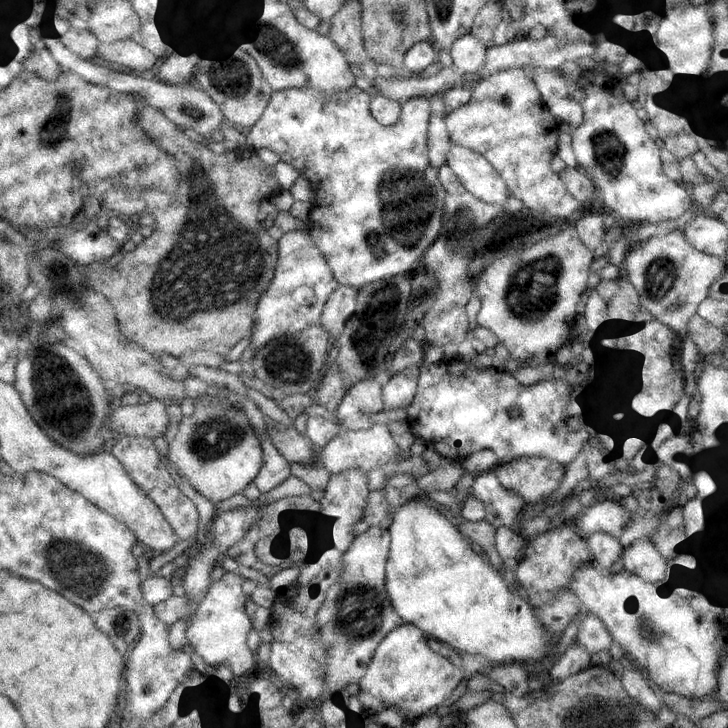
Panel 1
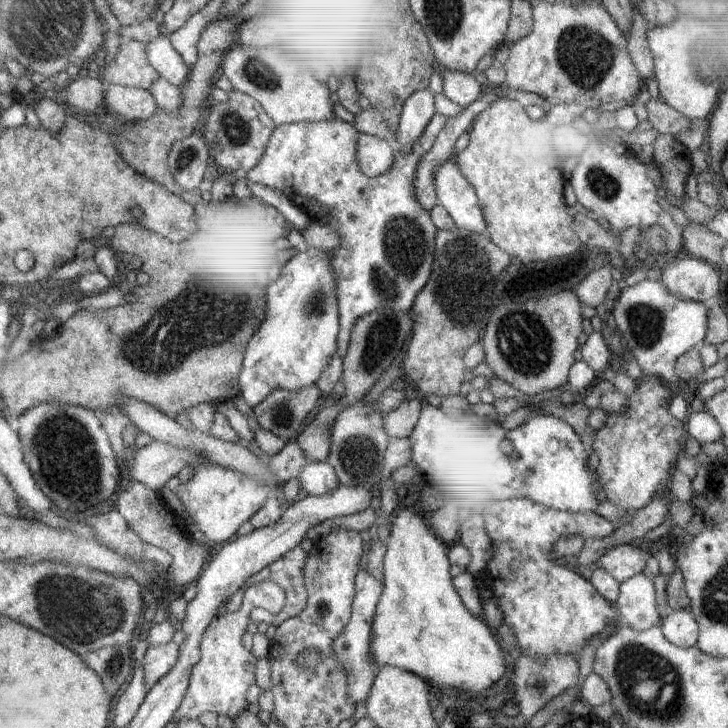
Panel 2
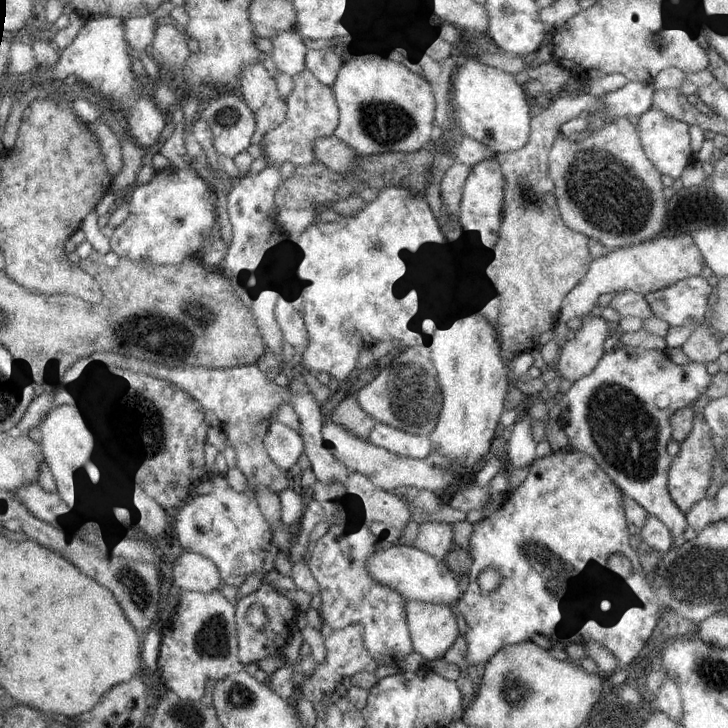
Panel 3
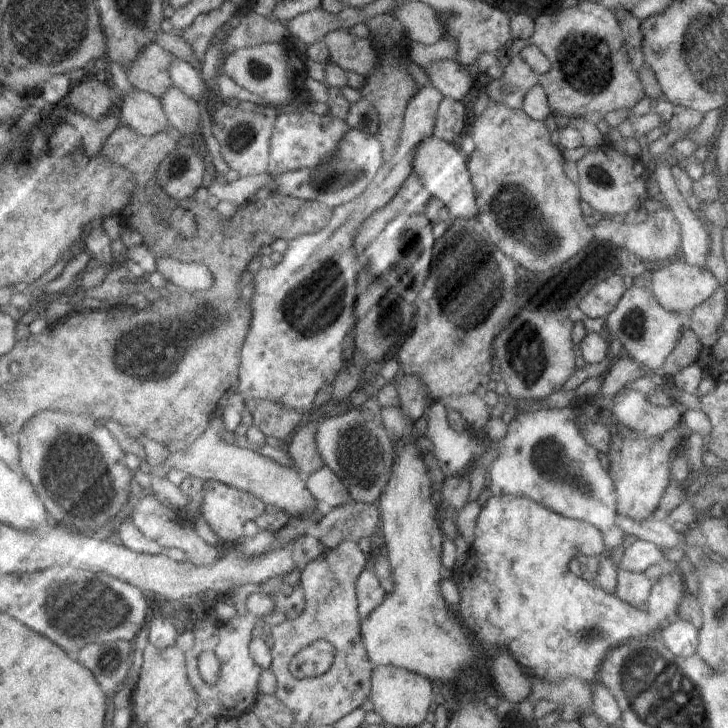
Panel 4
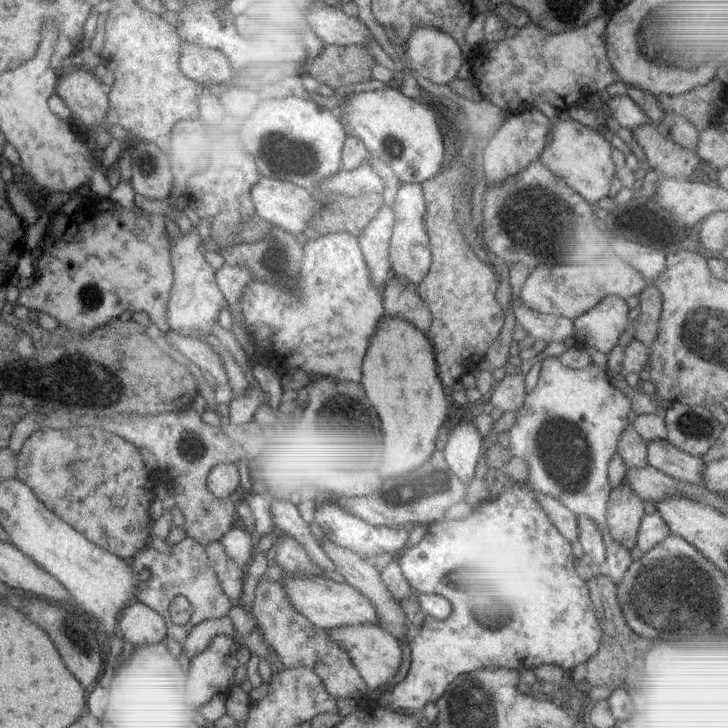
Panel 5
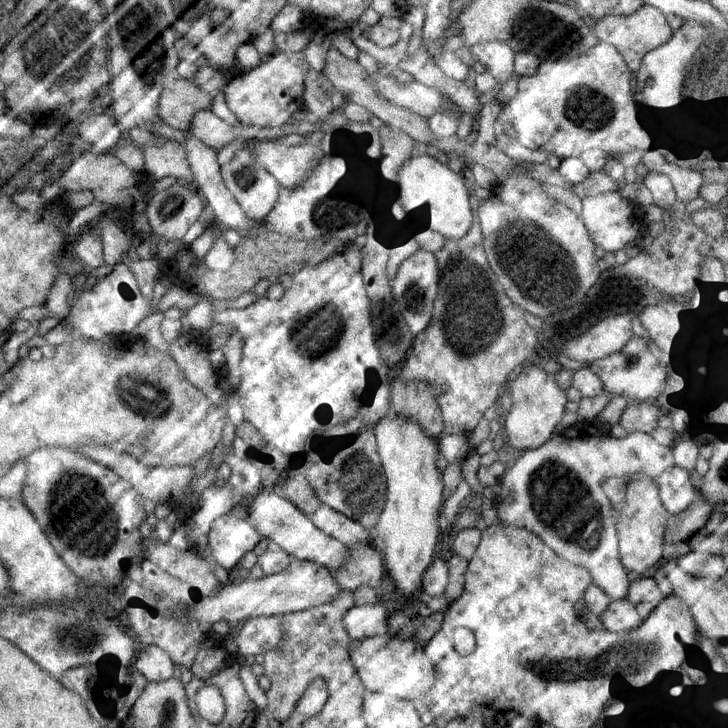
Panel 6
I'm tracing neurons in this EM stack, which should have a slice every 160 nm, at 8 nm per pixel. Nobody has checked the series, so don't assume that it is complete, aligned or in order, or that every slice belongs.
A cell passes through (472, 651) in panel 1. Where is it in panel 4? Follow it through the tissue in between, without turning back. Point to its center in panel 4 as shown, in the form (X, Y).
(412, 629)

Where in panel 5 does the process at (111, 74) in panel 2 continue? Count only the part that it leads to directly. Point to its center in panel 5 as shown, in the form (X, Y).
(211, 67)

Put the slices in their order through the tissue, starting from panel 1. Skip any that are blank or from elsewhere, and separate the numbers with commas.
1, 2, 4, 6, 3, 5

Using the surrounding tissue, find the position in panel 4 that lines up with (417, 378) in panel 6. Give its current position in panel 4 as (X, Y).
(416, 344)

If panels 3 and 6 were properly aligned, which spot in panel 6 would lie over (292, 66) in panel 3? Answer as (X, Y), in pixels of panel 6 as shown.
(225, 156)

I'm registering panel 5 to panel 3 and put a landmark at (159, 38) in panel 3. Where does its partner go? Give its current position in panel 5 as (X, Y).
(76, 86)

